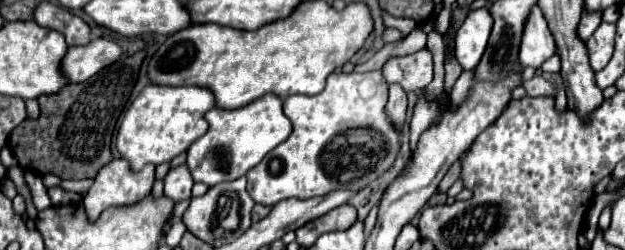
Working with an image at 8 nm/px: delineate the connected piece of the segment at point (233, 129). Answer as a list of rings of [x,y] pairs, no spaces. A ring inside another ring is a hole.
[[[267,94],[265,98],[259,98],[257,102],[251,102],[237,110],[211,108],[205,114],[205,120],[209,122],[209,130],[205,136],[195,140],[193,146],[189,146],[187,166],[193,180],[207,186],[245,176],[249,168],[257,166],[269,150],[287,140],[291,134],[291,122],[283,114],[281,98],[275,98],[273,94]]]

